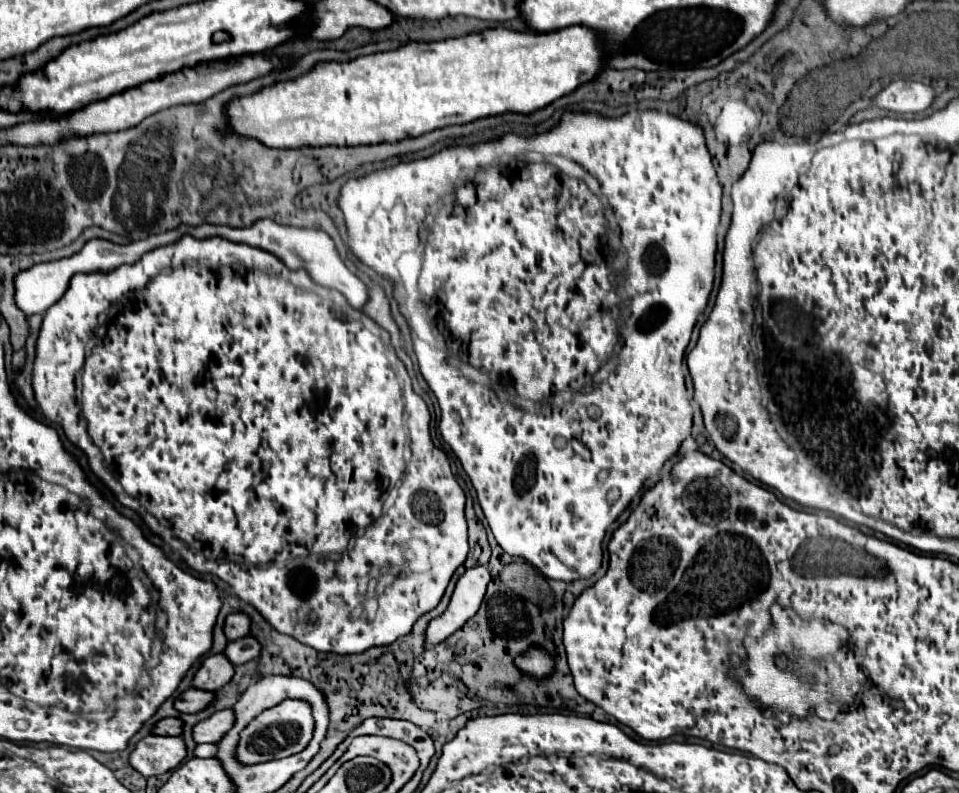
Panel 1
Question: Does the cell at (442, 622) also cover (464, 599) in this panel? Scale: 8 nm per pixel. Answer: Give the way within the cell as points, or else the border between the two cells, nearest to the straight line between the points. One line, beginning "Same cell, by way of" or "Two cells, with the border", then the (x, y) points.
Same cell, by way of (459, 611)

